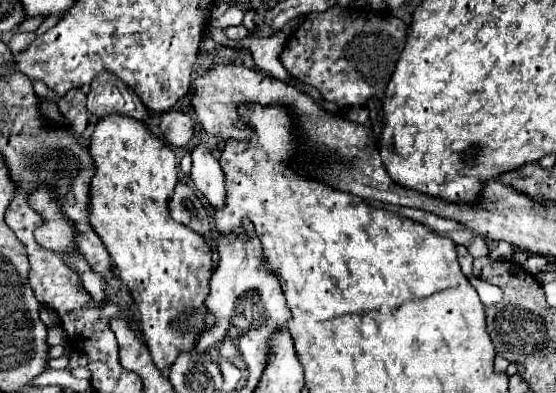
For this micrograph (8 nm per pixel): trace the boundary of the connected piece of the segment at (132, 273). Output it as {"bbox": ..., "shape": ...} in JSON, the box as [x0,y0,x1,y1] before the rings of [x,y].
{"bbox":[90,114,212,374],"shape":[[[120,114],[100,118],[90,140],[90,156],[96,166],[94,178],[90,180],[90,224],[110,252],[112,262],[118,268],[118,278],[134,298],[136,310],[140,312],[140,330],[154,364],[168,374],[176,356],[182,350],[190,350],[196,336],[206,330],[204,298],[208,296],[212,274],[210,246],[194,230],[170,218],[168,202],[178,184],[176,156],[172,148],[152,134],[142,120]]]}

